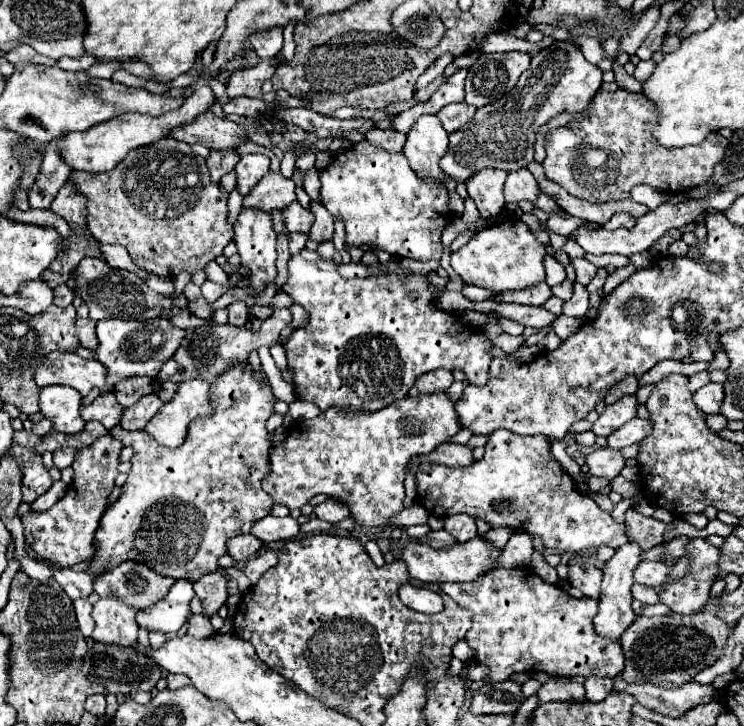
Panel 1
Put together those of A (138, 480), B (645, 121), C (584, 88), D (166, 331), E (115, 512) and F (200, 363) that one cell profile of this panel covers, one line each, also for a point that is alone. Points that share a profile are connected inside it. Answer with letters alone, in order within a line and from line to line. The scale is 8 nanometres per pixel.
A E
B
C
D
F

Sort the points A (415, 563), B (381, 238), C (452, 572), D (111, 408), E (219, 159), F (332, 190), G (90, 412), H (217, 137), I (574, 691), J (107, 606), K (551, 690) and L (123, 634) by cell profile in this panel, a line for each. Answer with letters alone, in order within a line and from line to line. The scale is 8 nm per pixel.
A C
B F
D G
E
H
I K
J L

